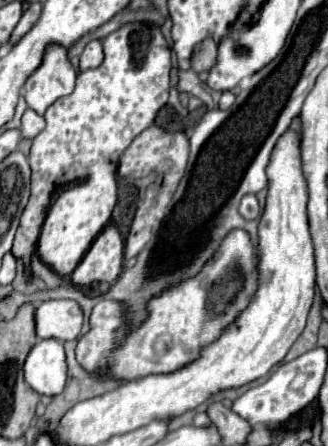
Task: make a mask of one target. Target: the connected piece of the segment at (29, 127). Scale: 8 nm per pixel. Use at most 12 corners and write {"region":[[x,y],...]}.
{"region":[[28,109],[20,127],[22,139],[34,139],[46,125],[44,117]]}

